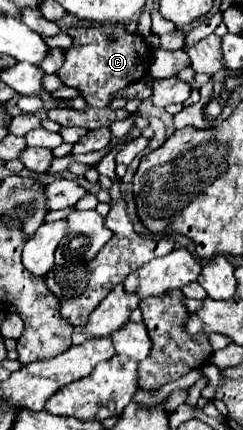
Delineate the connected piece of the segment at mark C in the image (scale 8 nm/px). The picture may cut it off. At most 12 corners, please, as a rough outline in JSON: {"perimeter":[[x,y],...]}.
{"perimeter":[[124,25],[74,27],[58,77],[94,111],[48,111],[64,127],[130,117],[110,97],[148,73],[152,49]]}

